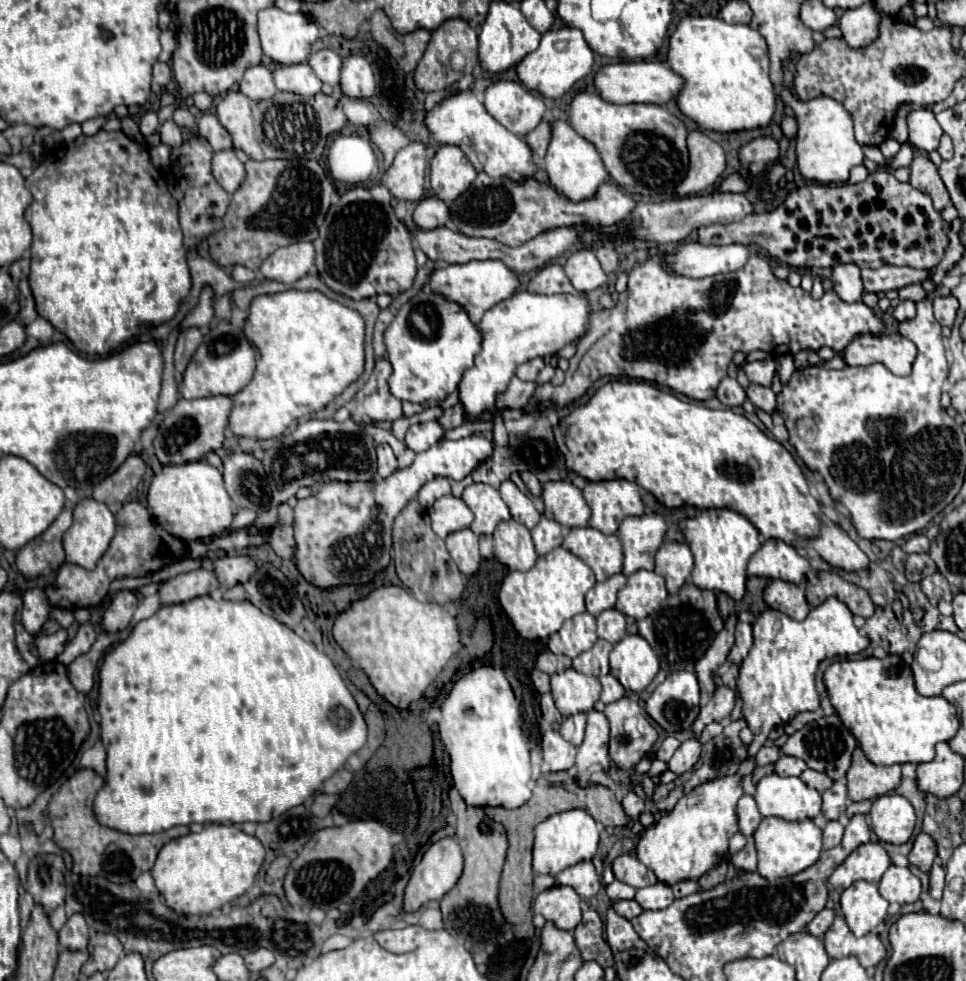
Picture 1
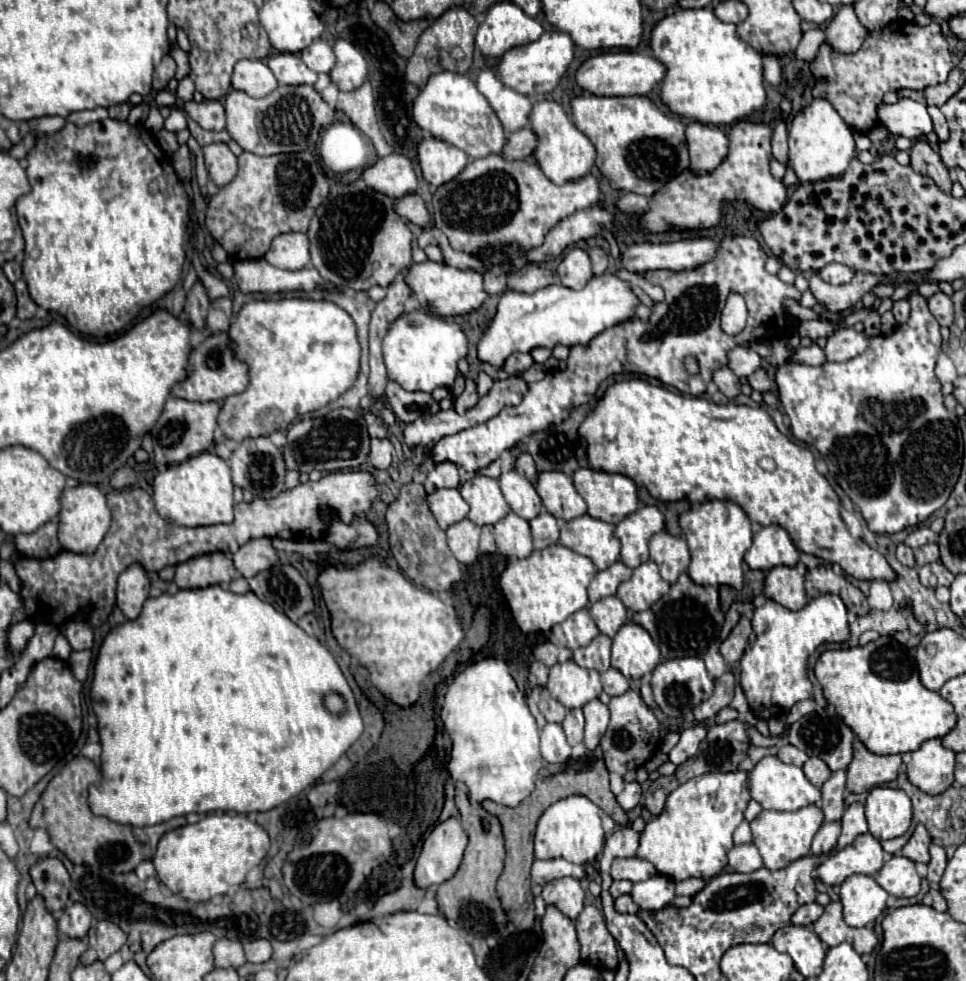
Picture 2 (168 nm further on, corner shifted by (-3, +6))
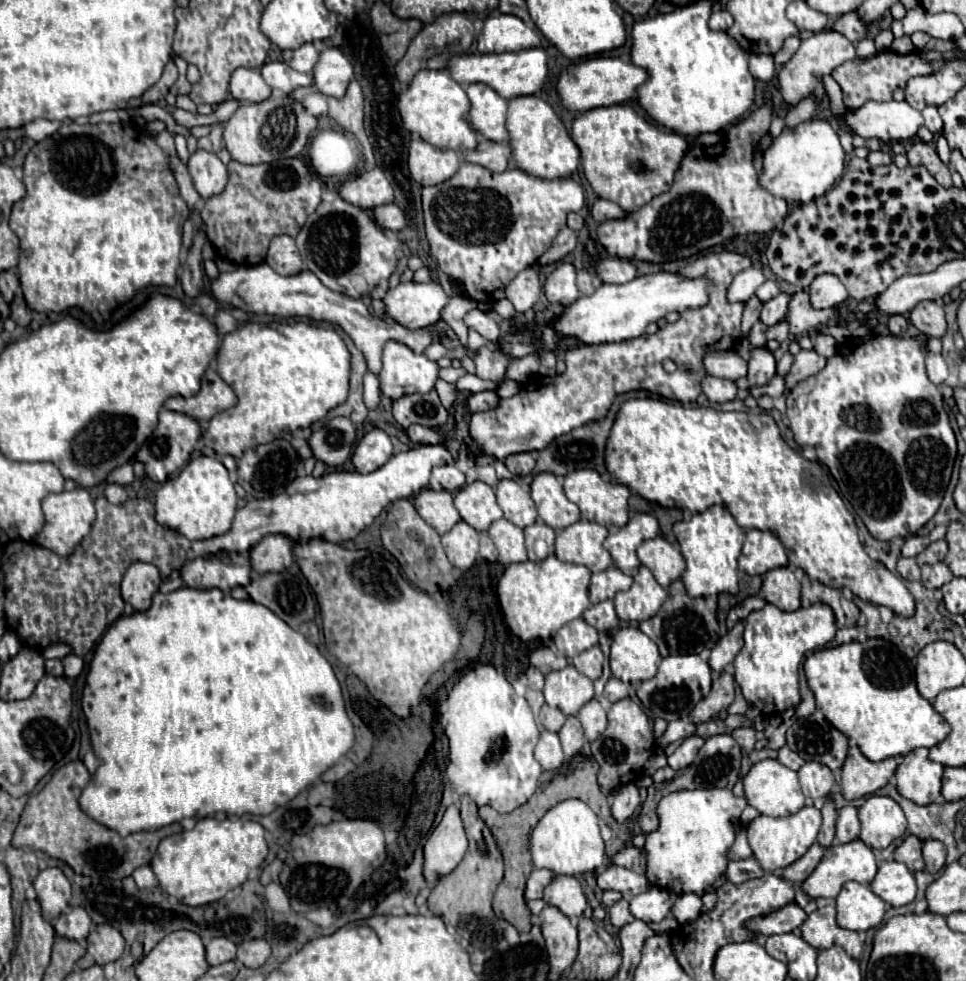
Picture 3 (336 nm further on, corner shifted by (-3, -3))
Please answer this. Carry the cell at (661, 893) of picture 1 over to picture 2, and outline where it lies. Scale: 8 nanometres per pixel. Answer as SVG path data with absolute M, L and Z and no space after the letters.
M651 876L645 882L633 884L631 898L641 910L661 910L675 898L675 880L667 876Z

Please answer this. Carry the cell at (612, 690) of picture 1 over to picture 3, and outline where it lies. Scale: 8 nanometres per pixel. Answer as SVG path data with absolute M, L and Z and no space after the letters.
M611 677L611 679L605 683L605 697L607 697L611 703L621 701L621 699L625 699L628 695L629 687L627 687L623 681L619 681L619 679Z

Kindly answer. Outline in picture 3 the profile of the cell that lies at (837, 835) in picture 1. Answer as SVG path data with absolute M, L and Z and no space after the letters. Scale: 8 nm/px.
M813 843L811 849L801 859L797 859L795 863L791 863L789 867L783 869L783 877L791 883L805 881L813 873L813 869L819 865L823 855L825 855L825 847L821 843Z

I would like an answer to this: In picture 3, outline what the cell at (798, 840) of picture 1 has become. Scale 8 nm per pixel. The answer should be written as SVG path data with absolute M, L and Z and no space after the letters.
M803 807L799 813L793 813L789 817L767 817L759 815L753 819L747 827L749 833L749 845L753 849L753 857L759 861L763 871L779 871L801 859L807 849L815 843L817 833L821 827L821 813L815 807Z

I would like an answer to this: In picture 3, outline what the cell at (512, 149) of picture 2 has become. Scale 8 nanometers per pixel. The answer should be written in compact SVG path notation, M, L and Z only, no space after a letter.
M483 139L475 151L463 153L463 157L471 163L483 165L483 167L499 173L499 171L509 169L509 161L513 159L513 153L507 143L495 143L495 141Z

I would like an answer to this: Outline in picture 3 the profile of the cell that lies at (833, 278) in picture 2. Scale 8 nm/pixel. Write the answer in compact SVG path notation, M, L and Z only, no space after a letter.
M819 275L811 283L809 293L811 293L813 307L819 307L819 309L843 303L849 297L847 289L843 287L843 283L839 281L839 277L835 277L835 275Z

